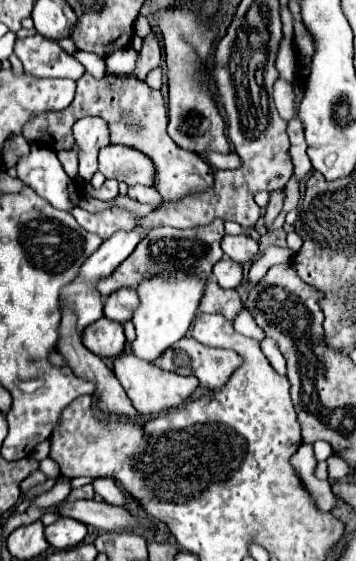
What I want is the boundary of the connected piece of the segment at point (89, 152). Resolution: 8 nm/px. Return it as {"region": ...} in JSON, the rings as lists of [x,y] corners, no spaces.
{"region":[[[86,117],[80,119],[74,125],[74,139],[80,149],[80,167],[78,177],[84,181],[90,181],[92,175],[98,171],[98,151],[100,147],[108,145],[108,127],[106,121],[98,117]]]}

